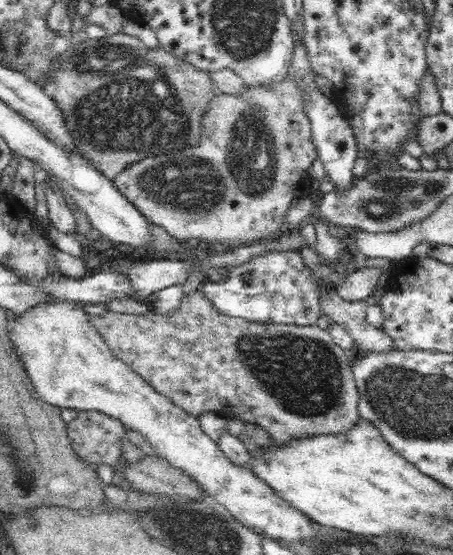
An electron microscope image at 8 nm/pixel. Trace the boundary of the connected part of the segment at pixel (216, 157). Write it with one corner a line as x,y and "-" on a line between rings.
289,65
288,72
276,82
261,82
256,84
243,83
242,88
239,88
237,93
225,93
217,91
217,98
211,103
210,111
205,117
205,133
203,133
203,142
191,151
181,151
177,155
157,155
157,157
147,158
149,161
143,163
135,163
131,165
131,169
123,171
123,175
117,177
115,185
117,189
127,199
141,211
148,221
164,227
164,229
173,235
179,242
193,239
198,241
202,238
212,241
223,242
226,241
234,246
246,245
253,241
254,238
265,239
275,238
280,235
279,228
282,223
287,221
287,213
289,207
293,203
295,197
305,197
312,195
312,177
309,175
311,165
319,159
319,148
315,144
313,138
313,124
311,124
311,116
309,116
310,109
310,93
307,88
303,86
303,82
299,80
299,74
293,65

